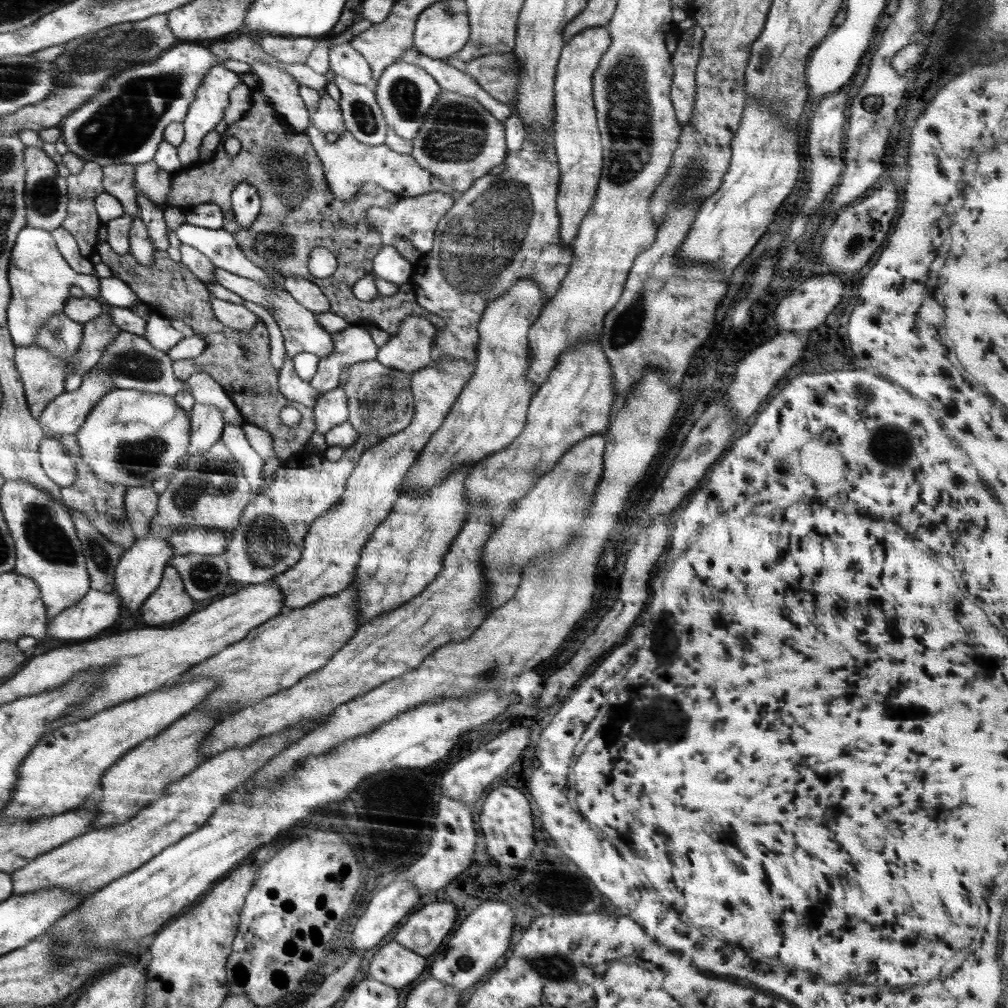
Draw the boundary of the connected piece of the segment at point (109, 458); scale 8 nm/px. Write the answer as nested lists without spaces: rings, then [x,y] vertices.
[[[114,389],[104,394],[78,429],[76,440],[80,459],[95,475],[112,484],[127,487],[150,486],[155,480],[168,476],[177,468],[177,460],[187,454],[191,435],[188,412],[178,406],[173,396],[154,394],[134,389]]]

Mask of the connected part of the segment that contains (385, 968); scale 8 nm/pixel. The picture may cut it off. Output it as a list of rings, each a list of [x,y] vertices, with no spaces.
[[[394,940],[383,946],[372,959],[368,976],[391,987],[402,988],[416,980],[428,966],[424,958]]]

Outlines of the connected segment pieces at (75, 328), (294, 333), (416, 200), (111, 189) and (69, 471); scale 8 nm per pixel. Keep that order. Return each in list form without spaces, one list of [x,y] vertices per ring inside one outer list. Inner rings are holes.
[[[63,310],[50,317],[38,332],[39,347],[63,362],[77,352],[82,340],[83,323],[71,319]]]
[[[216,267],[214,271],[215,283],[224,286],[227,290],[235,292],[244,300],[250,300],[258,306],[273,309],[273,318],[276,320],[284,337],[284,346],[286,349],[285,356],[296,356],[300,353],[314,353],[320,358],[328,356],[333,353],[334,345],[332,344],[331,333],[325,331],[316,321],[315,315],[311,310],[304,308],[288,291],[272,290],[272,288],[266,288],[254,280],[248,280],[248,278],[242,278],[236,274],[232,274],[223,270],[223,268]]]
[[[441,192],[426,193],[424,196],[402,197],[392,207],[371,207],[365,214],[369,225],[381,236],[383,244],[392,245],[394,240],[407,240],[425,256],[432,250],[435,230],[439,220],[453,207],[453,198]]]
[[[134,165],[104,167],[102,185],[106,193],[116,196],[116,199],[123,204],[126,214],[130,216],[140,214]]]
[[[46,437],[42,439],[39,459],[46,476],[58,486],[72,485],[76,480],[76,458],[70,450],[66,449],[61,442],[58,442],[58,439]]]

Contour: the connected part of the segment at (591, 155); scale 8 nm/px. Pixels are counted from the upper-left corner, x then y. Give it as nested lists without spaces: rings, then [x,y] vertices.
[[[607,25],[580,31],[564,46],[556,67],[554,100],[554,146],[560,166],[557,196],[559,236],[564,246],[571,246],[582,219],[592,209],[603,168],[603,148],[593,101],[593,74],[602,55],[611,45]]]

